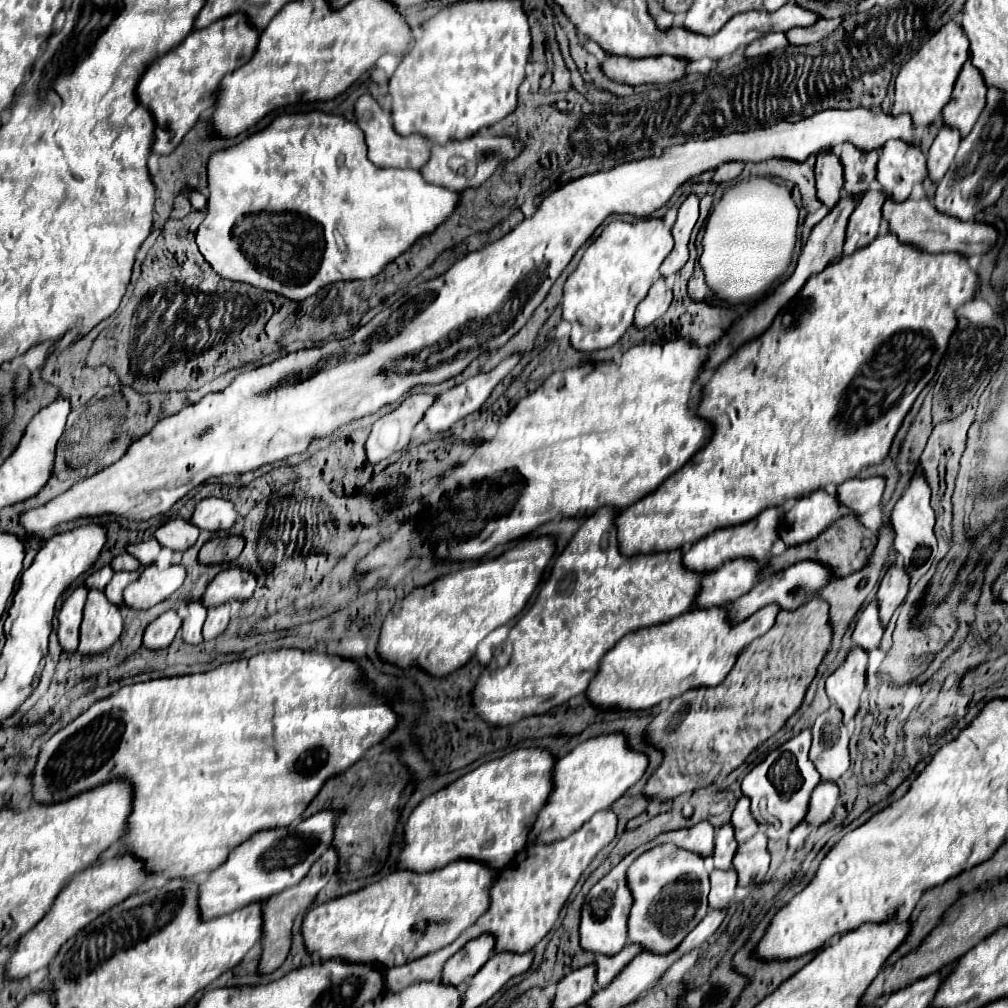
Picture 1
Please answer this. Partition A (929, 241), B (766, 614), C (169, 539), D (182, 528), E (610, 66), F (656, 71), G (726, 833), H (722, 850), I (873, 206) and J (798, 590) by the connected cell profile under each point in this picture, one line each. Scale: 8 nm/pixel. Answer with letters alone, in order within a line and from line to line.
A
B
C D
E F
G H
I
J

